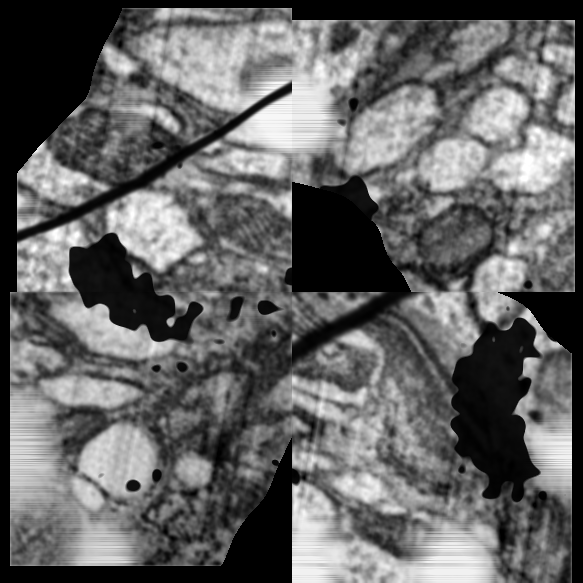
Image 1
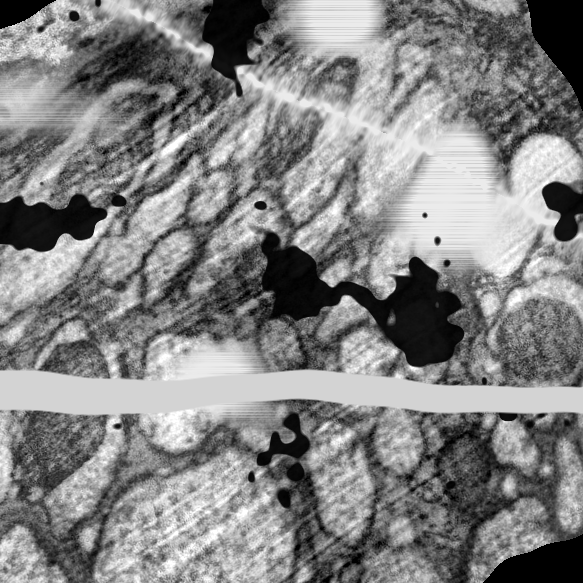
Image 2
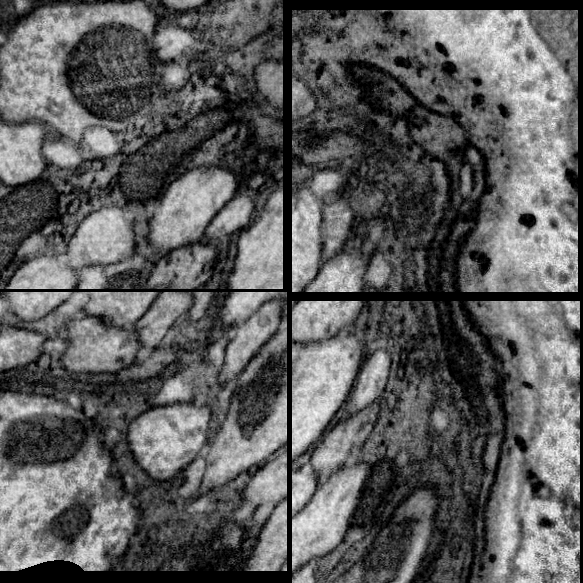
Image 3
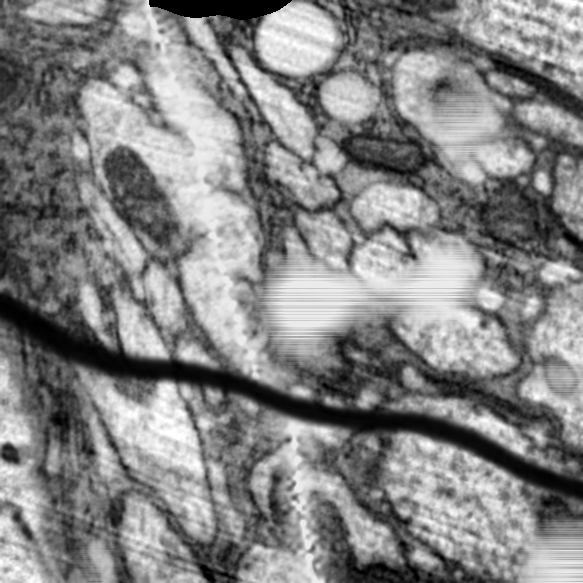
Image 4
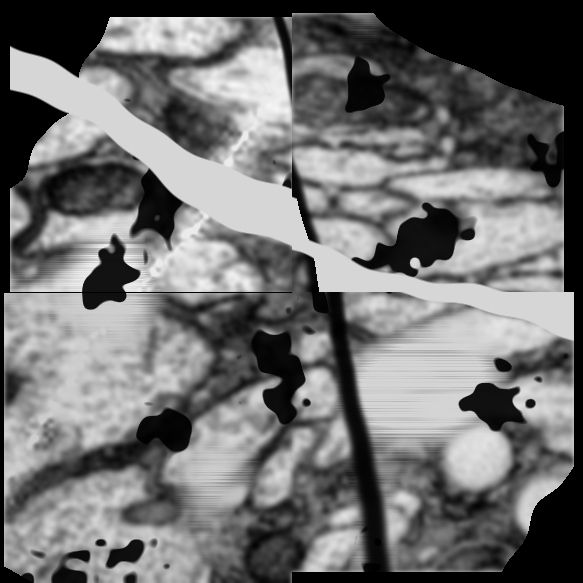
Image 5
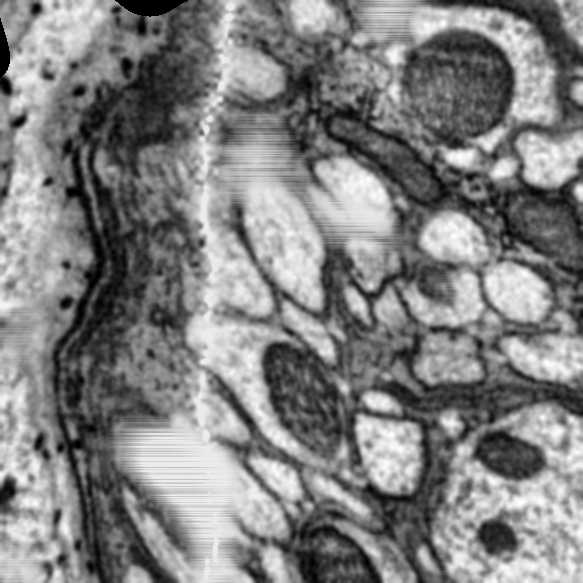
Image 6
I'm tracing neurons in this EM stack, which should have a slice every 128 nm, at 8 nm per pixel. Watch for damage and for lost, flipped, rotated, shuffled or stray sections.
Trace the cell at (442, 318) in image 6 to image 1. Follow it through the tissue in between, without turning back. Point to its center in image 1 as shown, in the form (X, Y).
(495, 114)

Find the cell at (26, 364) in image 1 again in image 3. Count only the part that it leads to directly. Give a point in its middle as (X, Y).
(182, 273)

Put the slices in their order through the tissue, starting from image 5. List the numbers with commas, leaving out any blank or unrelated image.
5, 4, 2, 1, 6, 3

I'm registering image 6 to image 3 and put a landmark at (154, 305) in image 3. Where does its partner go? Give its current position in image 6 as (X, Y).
(422, 326)

